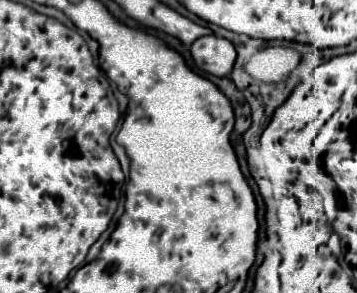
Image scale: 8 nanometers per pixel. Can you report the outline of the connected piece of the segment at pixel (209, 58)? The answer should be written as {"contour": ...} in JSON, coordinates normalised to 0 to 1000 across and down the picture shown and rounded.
{"contour":[[[574,119],[552,133],[535,154],[535,188],[541,188],[546,222],[563,242],[608,256],[608,263],[636,263],[664,195],[653,154],[636,133],[608,126],[608,119]]]}

